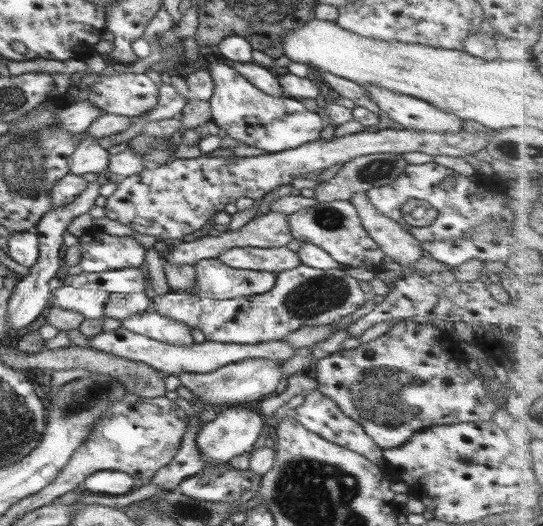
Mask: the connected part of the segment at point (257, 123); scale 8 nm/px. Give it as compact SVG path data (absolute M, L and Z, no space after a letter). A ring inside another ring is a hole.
M224 60L209 65L207 70L214 84L211 98L208 100L210 121L220 129L222 135L245 146L261 148L267 153L297 148L320 139L319 131L325 123L319 115L309 112L300 100L265 94L249 84Z

